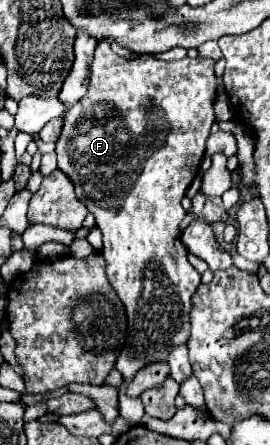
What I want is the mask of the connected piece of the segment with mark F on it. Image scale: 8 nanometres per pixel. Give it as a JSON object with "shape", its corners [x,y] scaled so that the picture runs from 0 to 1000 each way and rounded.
{"shape":[[[370,94],[348,121],[348,139],[341,139],[341,166],[333,166],[333,189],[326,189],[326,211],[281,234],[267,238],[267,247],[244,256],[237,270],[237,292],[222,301],[222,315],[207,319],[207,346],[215,346],[215,378],[267,404],[274,422],[281,422],[281,440],[296,454],[319,458],[326,476],[348,481],[356,490],[356,508],[378,521],[378,575],[393,584],[393,620],[400,634],[415,638],[415,647],[430,652],[437,670],[452,674],[459,692],[467,692],[467,715],[474,715],[474,742],[467,742],[467,769],[452,778],[452,791],[430,809],[430,831],[459,845],[459,863],[481,863],[489,849],[504,845],[504,836],[548,818],[570,813],[622,813],[622,791],[644,778],[689,773],[704,760],[704,697],[711,697],[711,665],[726,656],[726,647],[741,643],[741,616],[726,611],[726,602],[696,589],[696,562],[681,557],[681,548],[667,544],[667,521],[659,508],[689,485],[689,472],[667,463],[689,422],[711,413],[711,404],[733,391],[741,378],[741,360],[756,351],[763,337],[763,310],[778,306],[778,288],[793,279],[793,220],[800,216],[800,171],[793,171],[793,139],[785,135],[748,135],[748,130],[681,130],[659,139],[607,139],[585,135],[556,121],[533,121],[504,135],[452,135],[437,130],[415,112],[407,99]]]}

